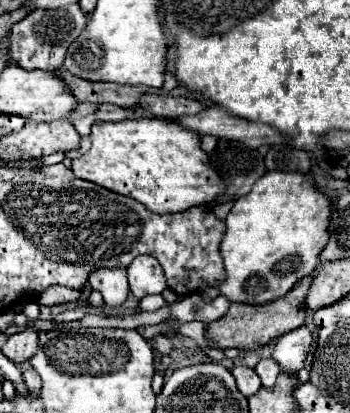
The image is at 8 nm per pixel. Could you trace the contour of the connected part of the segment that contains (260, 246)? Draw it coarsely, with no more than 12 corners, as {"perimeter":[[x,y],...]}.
{"perimeter":[[267,172],[221,242],[231,302],[265,304],[317,266],[329,198]]}

